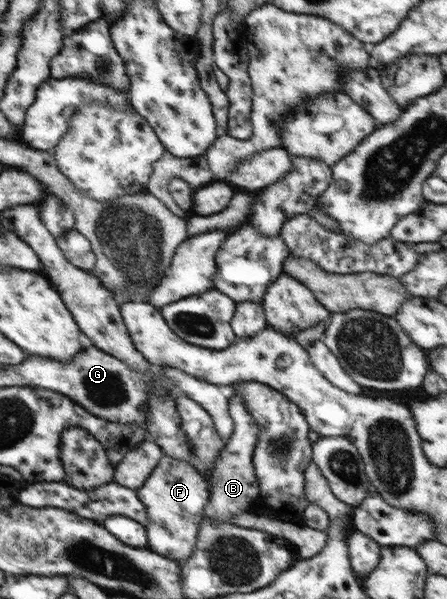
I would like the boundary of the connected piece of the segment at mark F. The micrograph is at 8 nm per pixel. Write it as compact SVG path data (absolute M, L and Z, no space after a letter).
M164 454L138 490L138 494L147 513L146 547L172 560L191 559L198 544L205 505L210 502L209 482L192 464Z

